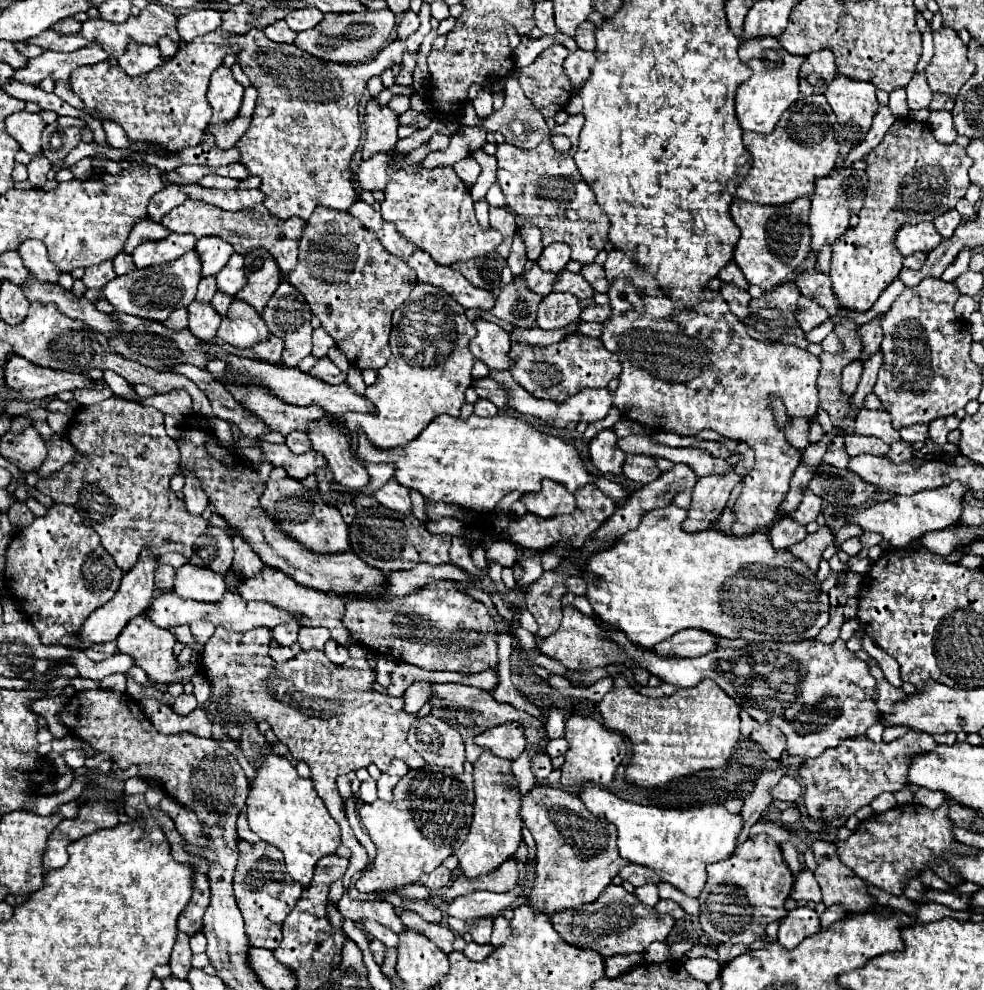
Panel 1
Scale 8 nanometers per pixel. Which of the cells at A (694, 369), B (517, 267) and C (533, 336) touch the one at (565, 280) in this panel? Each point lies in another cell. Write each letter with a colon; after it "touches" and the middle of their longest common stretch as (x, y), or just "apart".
A: touches (587, 281)
B: apart
C: apart

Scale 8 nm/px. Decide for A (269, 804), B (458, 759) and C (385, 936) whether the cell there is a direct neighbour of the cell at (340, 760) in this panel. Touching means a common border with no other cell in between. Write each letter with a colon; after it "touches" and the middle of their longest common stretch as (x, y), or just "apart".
A: touches (327, 809)
B: touches (412, 747)
C: touches (379, 923)

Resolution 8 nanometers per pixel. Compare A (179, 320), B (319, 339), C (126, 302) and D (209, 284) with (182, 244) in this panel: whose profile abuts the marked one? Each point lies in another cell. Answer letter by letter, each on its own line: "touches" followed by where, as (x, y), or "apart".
A: apart
B: apart
C: touches (166, 262)
D: apart

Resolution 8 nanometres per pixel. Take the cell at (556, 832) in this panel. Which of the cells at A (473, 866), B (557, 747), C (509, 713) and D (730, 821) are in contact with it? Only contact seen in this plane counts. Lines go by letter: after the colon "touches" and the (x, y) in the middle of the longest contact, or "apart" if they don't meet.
A: touches (520, 809)
B: apart
C: apart
D: touches (607, 821)

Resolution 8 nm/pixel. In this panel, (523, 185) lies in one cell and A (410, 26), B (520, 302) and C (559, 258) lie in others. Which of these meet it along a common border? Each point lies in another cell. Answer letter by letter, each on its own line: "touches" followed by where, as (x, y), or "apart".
A: apart
B: apart
C: touches (562, 242)

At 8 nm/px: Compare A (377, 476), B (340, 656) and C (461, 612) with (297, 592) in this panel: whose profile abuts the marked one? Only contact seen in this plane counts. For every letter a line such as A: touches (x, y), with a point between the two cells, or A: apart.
A: apart
B: touches (339, 642)
C: touches (343, 624)

